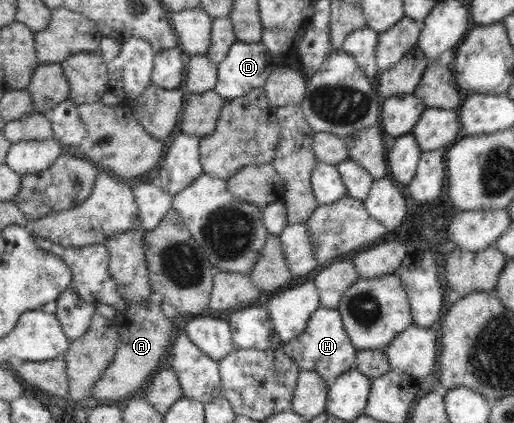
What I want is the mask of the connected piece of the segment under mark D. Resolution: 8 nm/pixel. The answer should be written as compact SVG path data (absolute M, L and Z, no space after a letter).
M236 40L227 56L218 63L218 80L214 91L223 99L231 100L264 87L274 70L273 57L263 41L244 43Z

